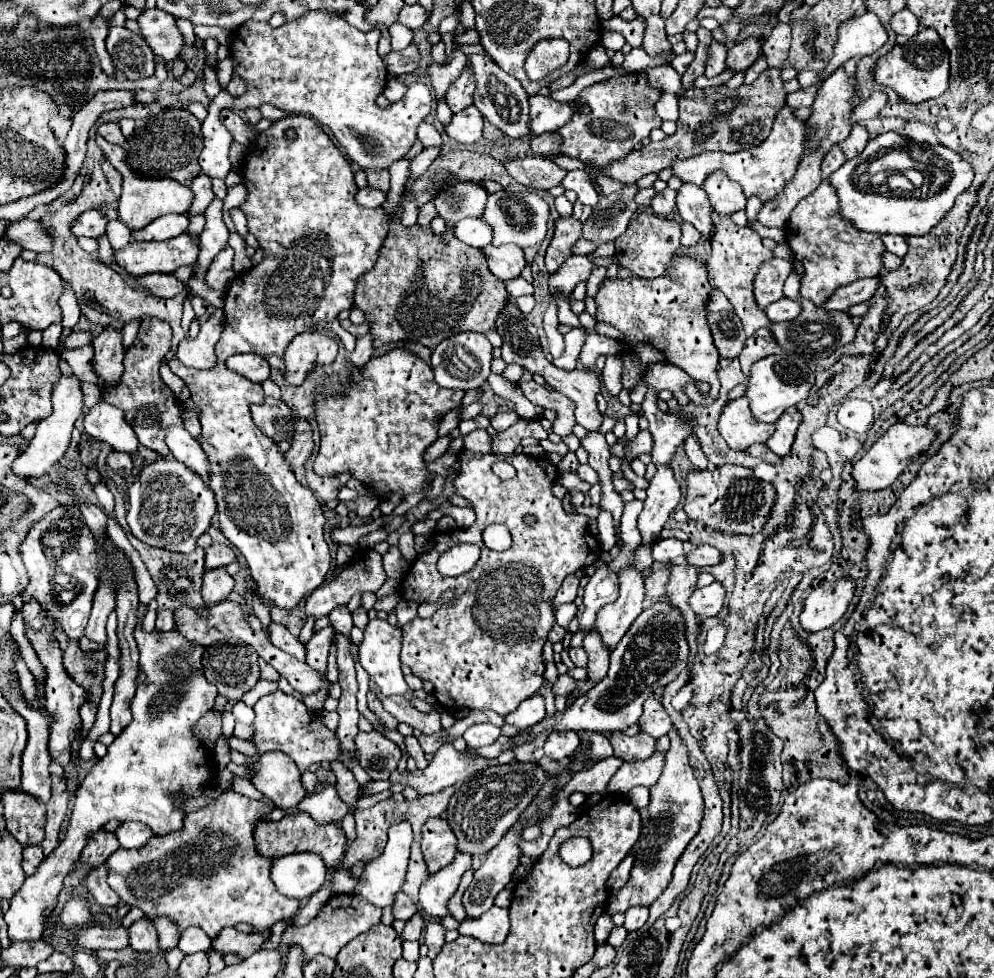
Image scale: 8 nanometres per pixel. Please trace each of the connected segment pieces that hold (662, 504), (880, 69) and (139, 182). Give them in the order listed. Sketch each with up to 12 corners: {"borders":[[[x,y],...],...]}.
{"borders":[[[659,465],[639,515],[643,541],[659,537],[681,487]],[[921,29],[877,61],[875,81],[909,103],[949,87],[949,53]],[[97,135],[123,175],[119,219],[141,229],[167,213],[189,211],[193,193],[177,181],[139,177],[123,147]]]}

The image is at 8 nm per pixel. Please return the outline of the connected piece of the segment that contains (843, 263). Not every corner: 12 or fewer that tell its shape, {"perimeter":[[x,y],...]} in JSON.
{"perimeter":[[827,177],[797,203],[787,243],[805,267],[799,293],[819,307],[835,289],[883,271],[881,235],[839,217]]}

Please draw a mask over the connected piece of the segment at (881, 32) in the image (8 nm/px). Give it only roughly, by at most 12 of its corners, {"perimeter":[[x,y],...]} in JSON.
{"perimeter":[[875,13],[839,27],[835,55],[823,69],[829,77],[851,57],[881,49],[887,31]]}

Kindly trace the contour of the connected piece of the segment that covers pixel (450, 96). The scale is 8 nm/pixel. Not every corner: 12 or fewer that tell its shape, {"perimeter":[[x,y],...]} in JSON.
{"perimeter":[[471,69],[449,85],[445,101],[453,113],[473,105]]}

